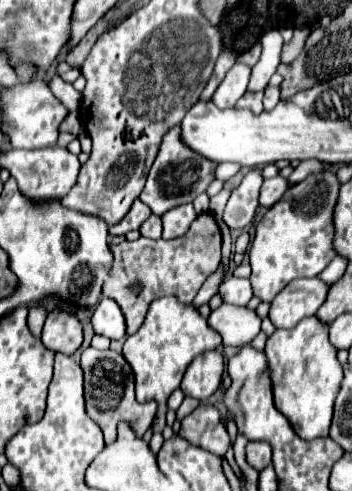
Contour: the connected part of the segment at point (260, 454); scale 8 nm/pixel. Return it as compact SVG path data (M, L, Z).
M248 442L246 446L246 462L254 468L254 470L264 470L266 466L270 466L270 444L266 442Z

